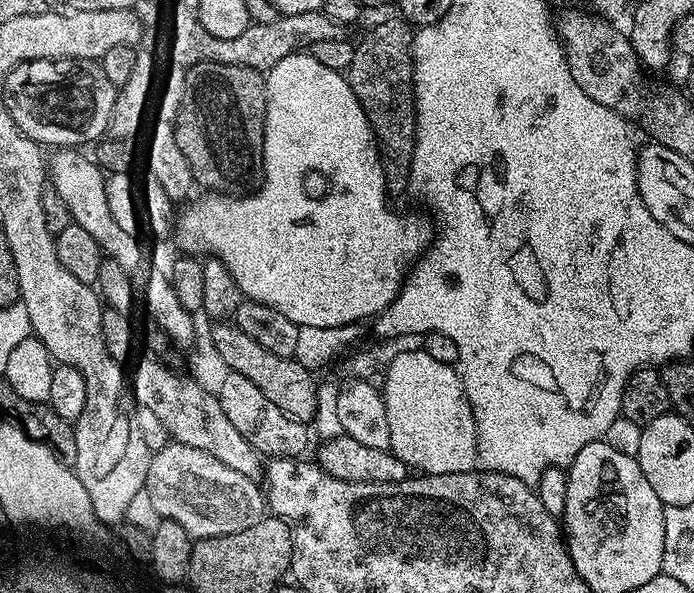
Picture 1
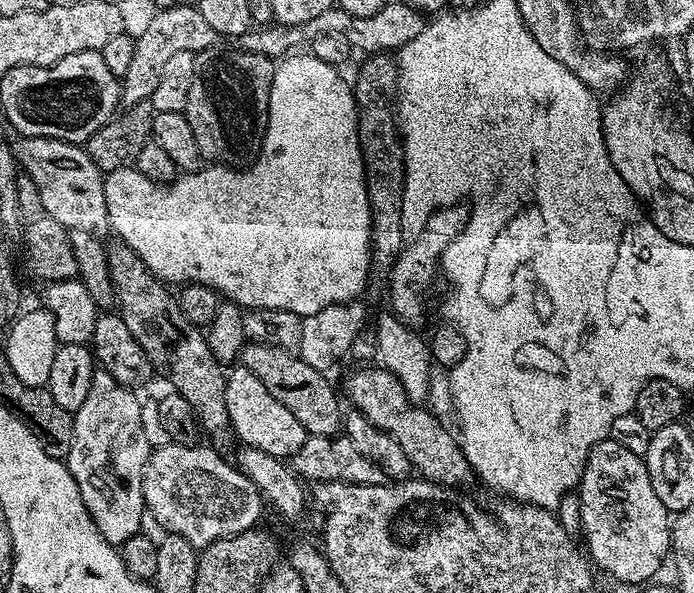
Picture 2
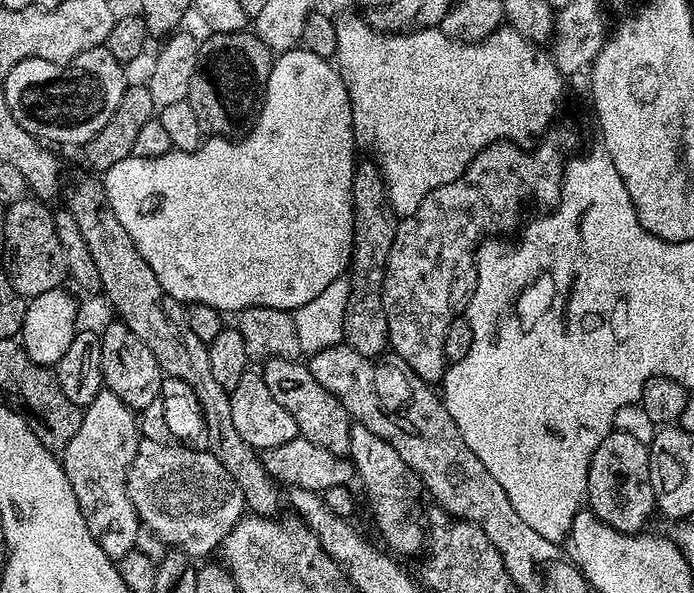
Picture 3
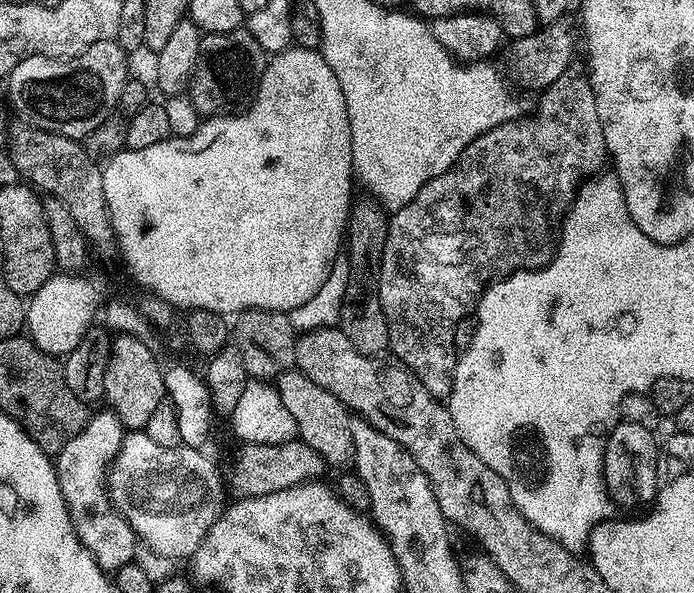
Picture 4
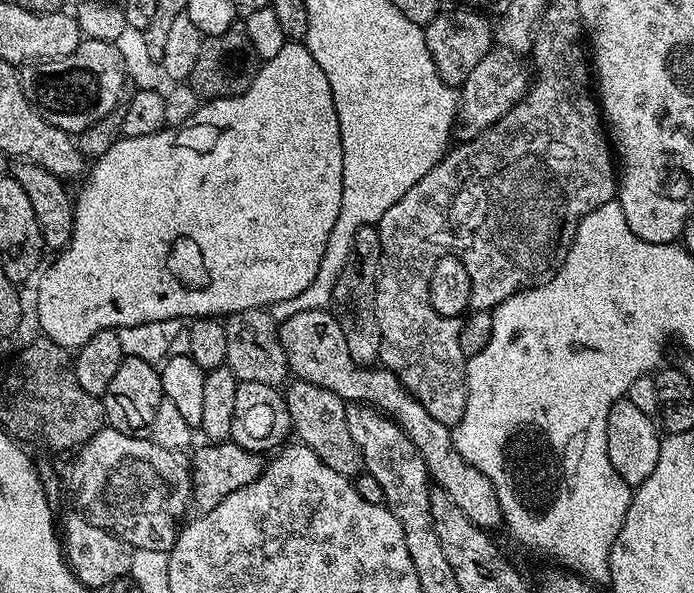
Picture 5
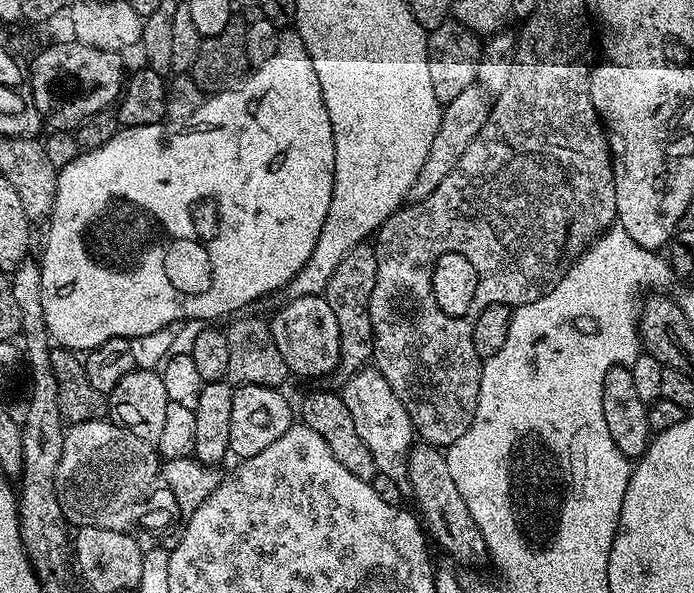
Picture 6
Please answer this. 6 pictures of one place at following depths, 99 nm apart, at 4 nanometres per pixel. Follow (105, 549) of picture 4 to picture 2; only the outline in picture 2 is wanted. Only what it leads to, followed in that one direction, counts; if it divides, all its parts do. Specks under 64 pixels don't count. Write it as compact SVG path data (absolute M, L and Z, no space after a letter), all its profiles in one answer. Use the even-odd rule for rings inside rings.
M98 370L90 382L90 394L86 394L86 402L73 415L74 438L70 442L70 454L66 461L74 482L78 482L78 490L82 494L82 502L86 502L86 510L98 526L102 538L117 546L124 544L126 538L140 532L140 523L144 513L144 471L146 462L154 449L146 442L146 434L142 430L142 403L137 393L118 383L110 373Z

